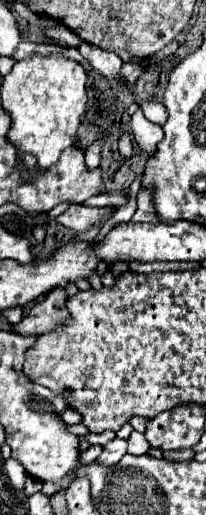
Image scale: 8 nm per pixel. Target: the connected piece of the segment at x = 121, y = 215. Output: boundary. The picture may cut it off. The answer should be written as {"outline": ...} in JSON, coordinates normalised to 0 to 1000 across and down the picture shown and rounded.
{"outline":[[[675,340],[626,361],[626,381],[617,383],[617,394],[587,402],[563,404],[544,416],[544,421],[534,421],[534,425],[490,437],[481,454],[466,462],[471,470],[490,470],[563,435],[631,429],[665,404],[660,379],[684,365],[684,344],[689,340]]]}

